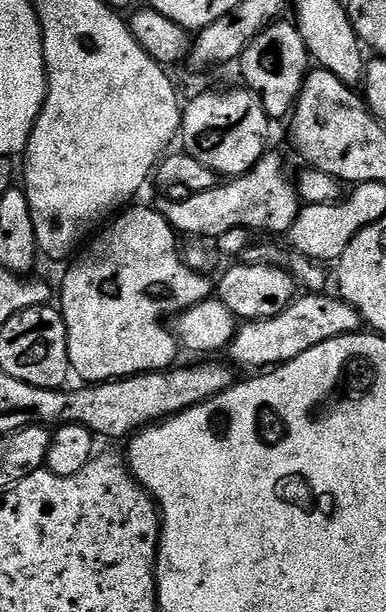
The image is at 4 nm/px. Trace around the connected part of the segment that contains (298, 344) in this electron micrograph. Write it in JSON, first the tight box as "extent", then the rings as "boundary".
{"extent":[229,291,365,371],"boundary":[[[311,291],[306,295],[296,296],[291,305],[281,311],[281,315],[260,317],[257,321],[243,321],[236,328],[235,338],[229,346],[232,357],[230,360],[236,366],[252,365],[255,368],[252,370],[263,371],[297,359],[297,355],[305,355],[305,351],[309,351],[309,347],[317,347],[317,343],[360,332],[365,322],[359,312],[342,297],[326,297],[327,295],[323,291]]]}

